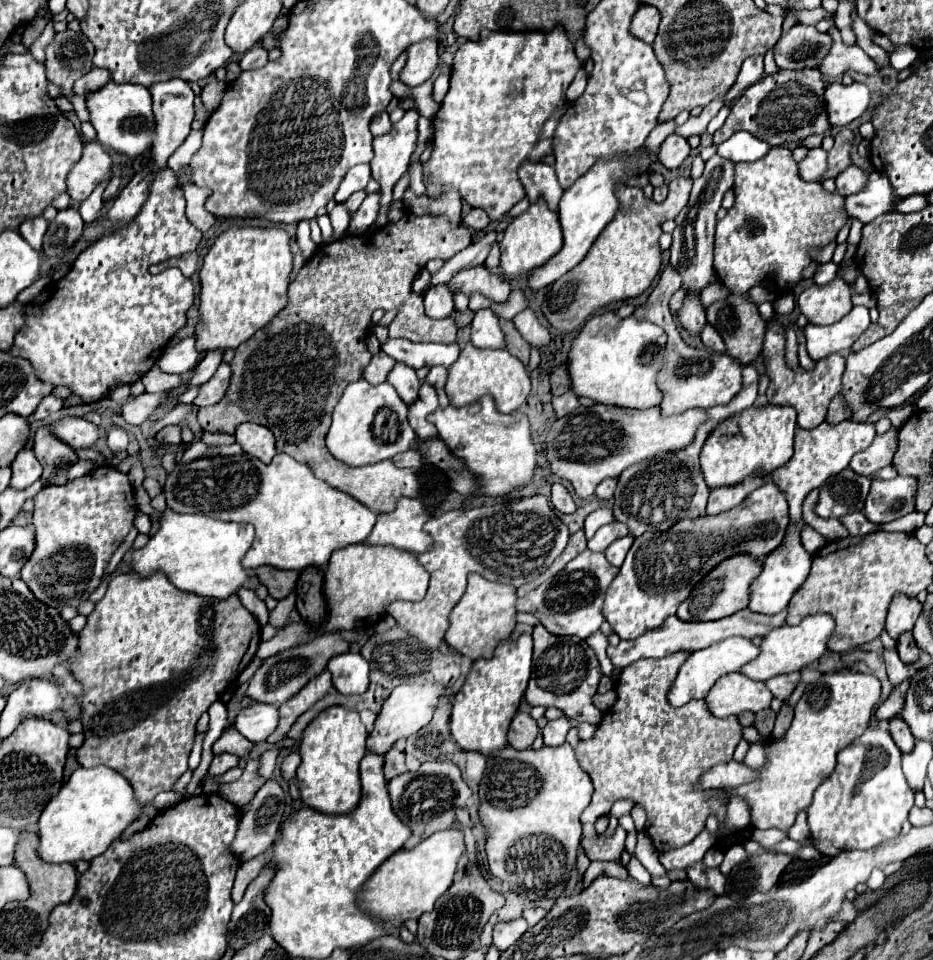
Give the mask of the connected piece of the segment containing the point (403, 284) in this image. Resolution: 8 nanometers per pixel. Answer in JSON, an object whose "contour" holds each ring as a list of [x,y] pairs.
{"contour":[[[405,212],[395,224],[387,224],[378,230],[369,230],[363,236],[345,236],[337,242],[319,246],[317,254],[305,262],[295,282],[289,284],[287,306],[269,322],[269,326],[257,330],[247,342],[243,342],[231,362],[233,376],[229,390],[215,406],[199,408],[199,424],[205,432],[225,432],[233,434],[237,424],[255,422],[267,426],[277,438],[277,450],[293,456],[295,460],[311,466],[317,478],[329,482],[331,486],[347,492],[349,496],[363,502],[375,512],[391,512],[399,498],[419,496],[419,476],[409,468],[395,468],[391,460],[381,460],[377,464],[353,468],[331,456],[325,446],[325,434],[331,424],[333,406],[339,402],[345,386],[353,380],[363,378],[363,368],[371,362],[371,352],[367,350],[365,338],[376,309],[397,310],[389,334],[391,338],[407,338],[411,342],[445,342],[457,344],[457,324],[455,320],[433,320],[423,312],[423,298],[411,290],[415,276],[433,258],[449,260],[451,256],[469,246],[472,233],[466,226],[451,228],[447,220],[437,216],[417,216]]]}

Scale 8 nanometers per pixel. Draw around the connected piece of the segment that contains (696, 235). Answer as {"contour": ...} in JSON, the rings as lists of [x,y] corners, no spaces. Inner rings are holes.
{"contour":[[[713,156],[705,162],[705,172],[699,180],[693,180],[691,196],[687,206],[675,218],[677,228],[673,230],[671,246],[671,266],[681,274],[683,288],[687,292],[701,292],[709,286],[715,276],[713,268],[713,234],[715,234],[715,214],[721,208],[723,194],[733,186],[733,162]]]}

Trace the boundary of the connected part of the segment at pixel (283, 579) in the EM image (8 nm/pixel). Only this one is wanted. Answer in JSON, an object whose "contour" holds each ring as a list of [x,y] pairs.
{"contour":[[[259,566],[255,570],[255,574],[259,576],[259,580],[267,586],[269,594],[275,600],[281,600],[285,596],[289,596],[299,580],[299,572],[291,572],[291,570],[279,570],[279,568],[271,568],[271,566]]]}

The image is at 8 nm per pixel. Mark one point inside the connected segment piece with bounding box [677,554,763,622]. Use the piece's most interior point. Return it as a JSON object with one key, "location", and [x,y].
{"location":[726,589]}

